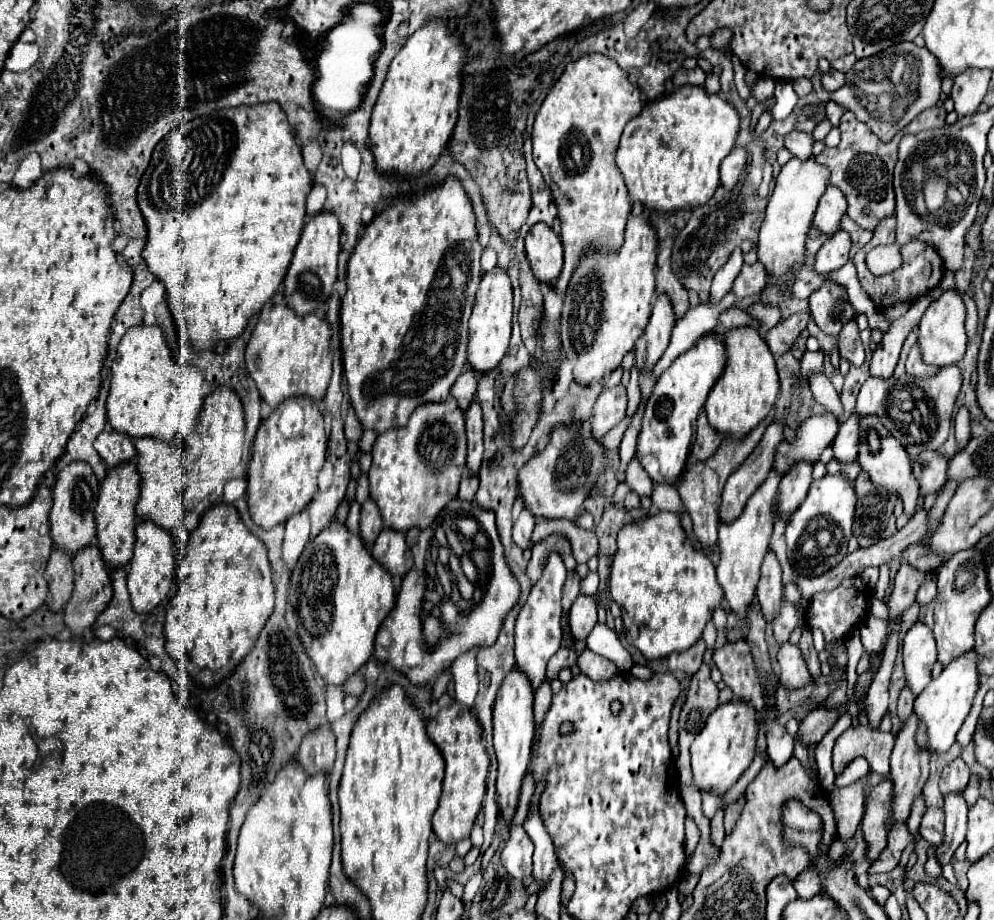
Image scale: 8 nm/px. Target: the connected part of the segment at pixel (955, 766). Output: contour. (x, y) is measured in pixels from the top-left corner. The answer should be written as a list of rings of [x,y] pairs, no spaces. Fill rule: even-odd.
[[[958,757],[954,759],[944,771],[942,771],[942,779],[940,779],[940,791],[942,793],[958,793],[964,791],[970,779],[970,771],[966,767],[966,763]]]

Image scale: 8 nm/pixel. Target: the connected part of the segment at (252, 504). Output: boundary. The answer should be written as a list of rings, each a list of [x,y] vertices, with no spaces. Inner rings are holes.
[[[296,397],[296,401],[304,409],[304,427],[298,437],[284,437],[278,431],[280,409],[274,409],[272,415],[260,425],[254,439],[252,459],[246,477],[248,481],[246,499],[252,521],[262,529],[272,529],[280,523],[286,523],[292,515],[300,513],[318,491],[316,477],[326,459],[328,435],[324,431],[318,405],[314,405],[308,397]]]

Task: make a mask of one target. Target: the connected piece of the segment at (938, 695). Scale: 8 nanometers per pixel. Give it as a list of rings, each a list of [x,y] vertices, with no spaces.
[[[964,653],[962,657],[956,657],[948,667],[942,669],[938,679],[932,679],[930,685],[916,697],[914,701],[914,713],[920,721],[920,727],[916,731],[916,745],[920,751],[932,753],[944,753],[952,747],[956,741],[956,733],[962,727],[966,715],[970,713],[976,689],[978,689],[978,667],[976,667],[976,653]]]

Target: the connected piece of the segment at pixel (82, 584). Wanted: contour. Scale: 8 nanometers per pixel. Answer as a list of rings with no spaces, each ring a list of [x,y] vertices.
[[[86,547],[82,551],[78,551],[74,555],[74,591],[72,591],[72,599],[70,603],[66,605],[66,611],[64,611],[64,623],[66,627],[82,637],[82,633],[94,625],[94,621],[98,619],[98,615],[106,609],[106,605],[110,603],[112,599],[112,581],[110,581],[110,575],[108,575],[108,567],[106,563],[102,561],[102,555],[96,547]]]

